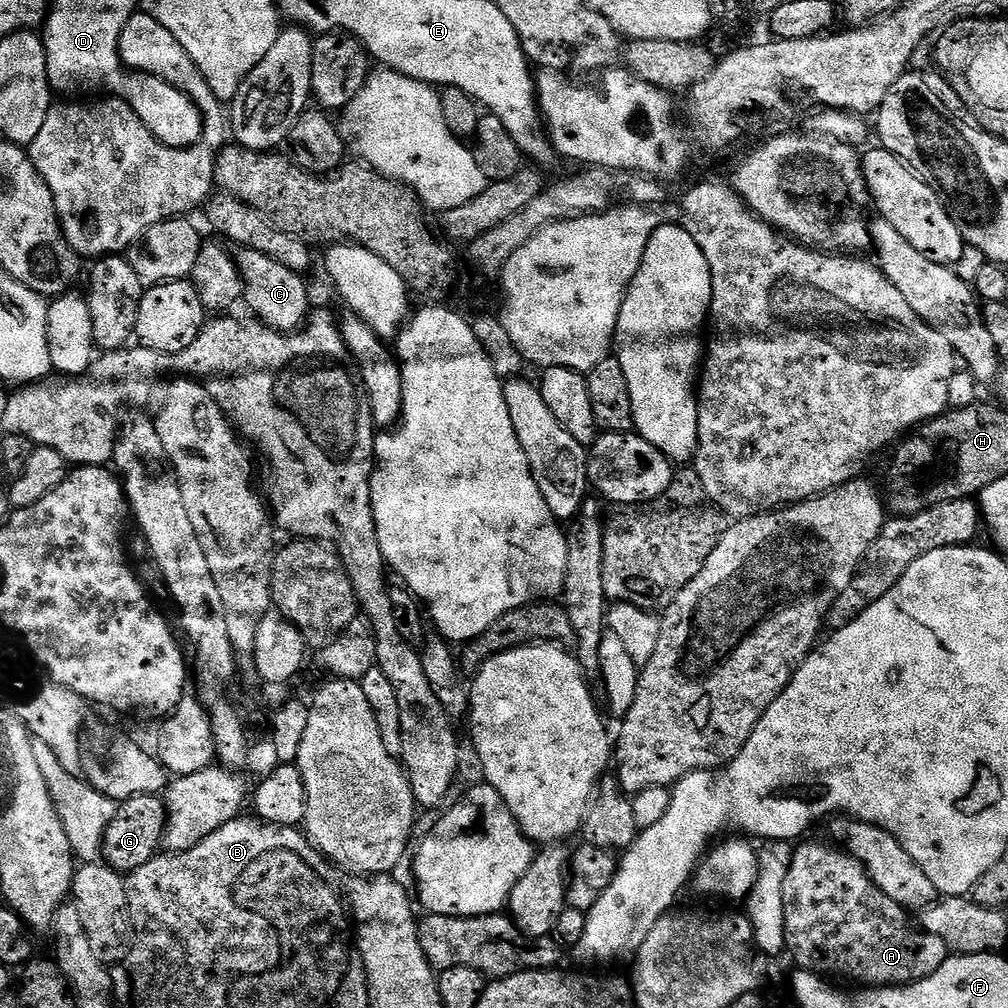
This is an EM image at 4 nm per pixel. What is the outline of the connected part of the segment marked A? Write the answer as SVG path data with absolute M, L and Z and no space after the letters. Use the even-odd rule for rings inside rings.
M816 840L810 841L809 844L804 843L800 842L795 845L795 848L797 847L796 853L793 854L792 860L787 861L786 882L782 886L782 906L786 910L786 926L784 927L786 930L786 948L789 953L792 951L793 958L800 963L797 965L803 971L815 972L825 978L837 976L840 980L853 980L856 986L886 988L913 984L922 978L930 978L930 974L934 974L934 970L938 970L938 966L942 966L942 962L948 960L950 953L946 942L942 942L942 938L917 927L908 909L903 908L898 902L894 902L894 898L886 898L886 894L882 890L878 890L878 886L868 877L864 867L849 852L845 852L843 848L833 846L831 843L828 843L829 845L819 844Z

